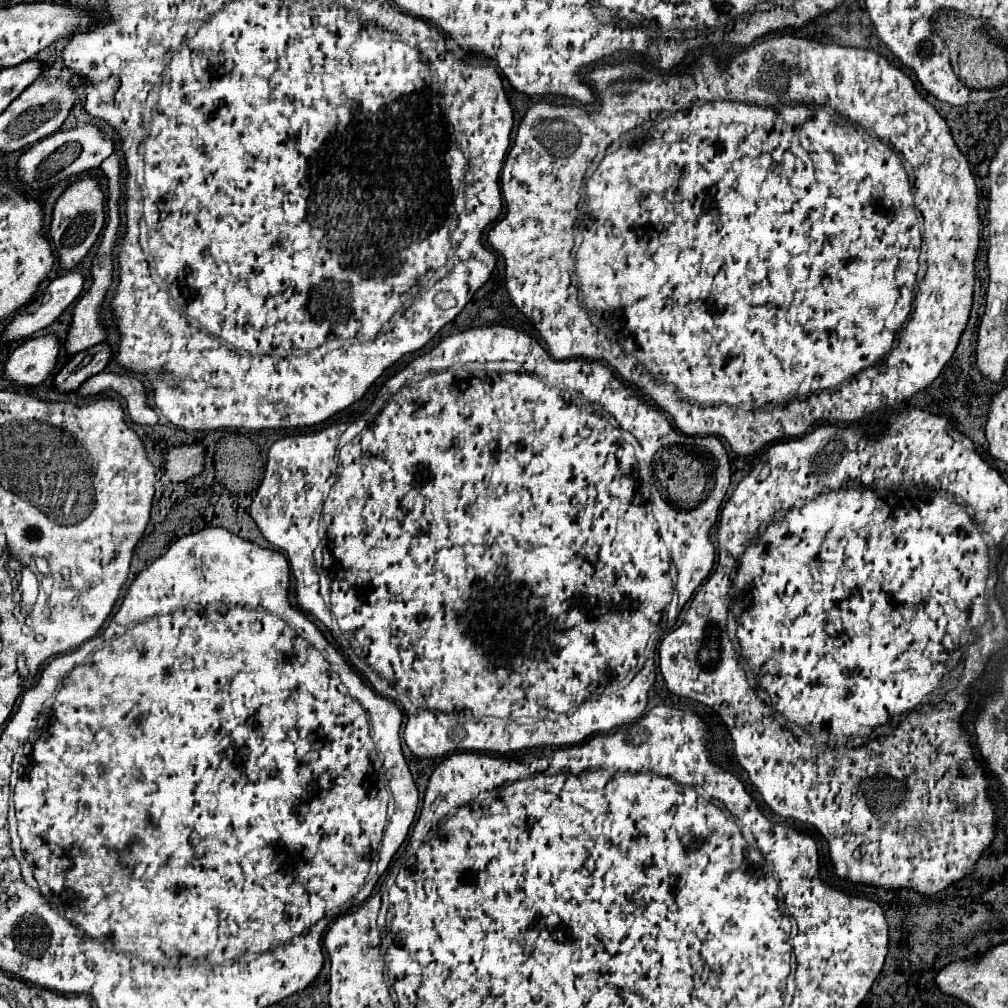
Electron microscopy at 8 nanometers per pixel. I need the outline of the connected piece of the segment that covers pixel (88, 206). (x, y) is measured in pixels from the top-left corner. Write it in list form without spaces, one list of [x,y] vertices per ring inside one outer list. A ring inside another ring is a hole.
[[[91,177],[79,179],[73,185],[67,187],[67,191],[57,199],[55,207],[53,207],[53,217],[51,217],[51,225],[49,225],[49,237],[51,243],[57,251],[59,257],[59,265],[63,269],[63,273],[69,273],[75,269],[75,265],[87,255],[87,251],[91,249],[91,245],[97,241],[103,225],[105,225],[105,195],[99,189],[99,183]]]

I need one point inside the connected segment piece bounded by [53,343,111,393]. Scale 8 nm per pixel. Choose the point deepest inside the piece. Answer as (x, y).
(87, 363)

